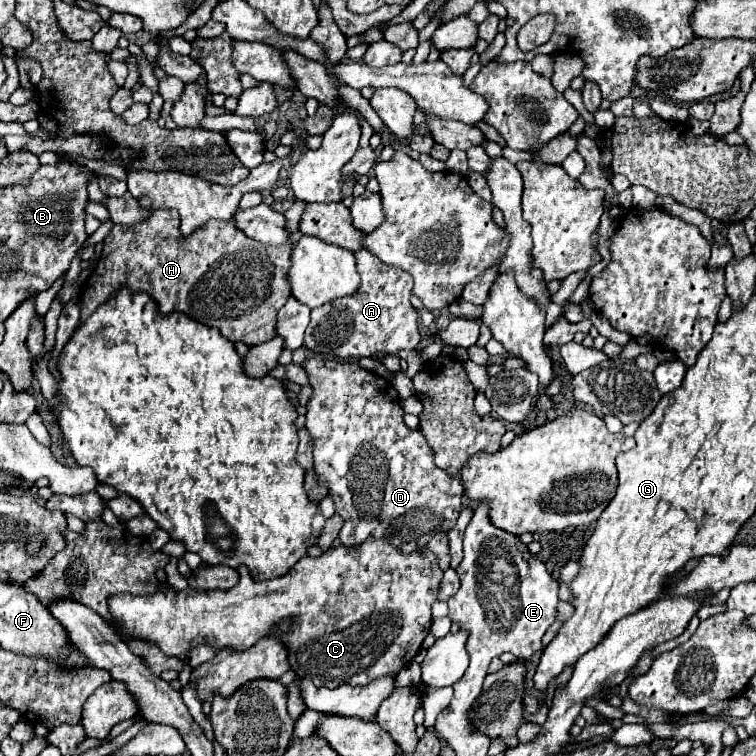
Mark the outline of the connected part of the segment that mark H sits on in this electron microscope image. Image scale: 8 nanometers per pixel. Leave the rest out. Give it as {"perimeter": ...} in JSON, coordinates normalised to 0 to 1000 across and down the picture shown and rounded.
{"perimeter":[[[213,276],[213,279],[200,279],[194,290],[189,290],[187,295],[181,298],[152,298],[147,303],[147,308],[139,313],[136,319],[136,332],[131,337],[131,345],[123,356],[123,361],[118,364],[118,369],[112,372],[110,377],[110,385],[107,385],[107,427],[128,409],[131,401],[139,401],[144,396],[144,390],[149,390],[157,380],[168,377],[168,380],[176,380],[176,385],[194,385],[210,403],[213,414],[226,414],[226,411],[239,411],[245,417],[250,417],[253,422],[261,422],[263,427],[271,427],[271,430],[279,430],[279,433],[287,433],[303,451],[313,454],[313,451],[321,451],[327,456],[340,456],[340,454],[351,454],[356,448],[361,448],[366,443],[364,438],[364,427],[366,427],[366,411],[377,403],[377,396],[382,396],[382,369],[377,369],[377,364],[382,361],[382,337],[385,337],[385,327],[389,320],[393,320],[402,310],[397,306],[385,308],[382,313],[382,321],[372,327],[356,327],[356,324],[348,324],[348,321],[340,321],[335,316],[329,316],[319,303],[313,303],[311,292],[303,290],[303,292],[276,292],[271,300],[266,300],[263,306],[258,306],[255,311],[250,311],[247,316],[239,316],[239,306],[237,306],[237,284],[234,279],[229,276]]]}

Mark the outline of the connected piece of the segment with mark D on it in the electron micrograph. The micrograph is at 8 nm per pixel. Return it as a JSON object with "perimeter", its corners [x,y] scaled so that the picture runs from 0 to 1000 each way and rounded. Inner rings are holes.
{"perimeter":[[[411,472],[403,475],[401,488],[414,512],[403,565],[417,591],[417,626],[422,642],[433,642],[443,676],[454,687],[451,718],[472,724],[485,713],[512,713],[533,734],[541,734],[557,729],[575,705],[594,702],[610,679],[612,639],[573,612],[573,594],[554,570],[538,567],[522,512],[512,501],[478,488],[470,478]]]}

